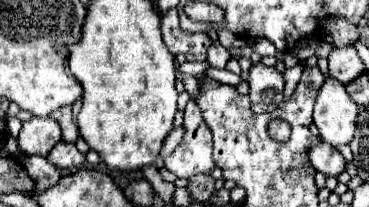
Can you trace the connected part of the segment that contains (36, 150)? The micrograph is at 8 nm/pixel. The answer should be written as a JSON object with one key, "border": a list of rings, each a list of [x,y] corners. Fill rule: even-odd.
{"border":[[[30,118],[22,124],[18,134],[18,146],[24,154],[38,154],[48,156],[48,152],[60,142],[60,126],[56,120],[48,118]]]}

